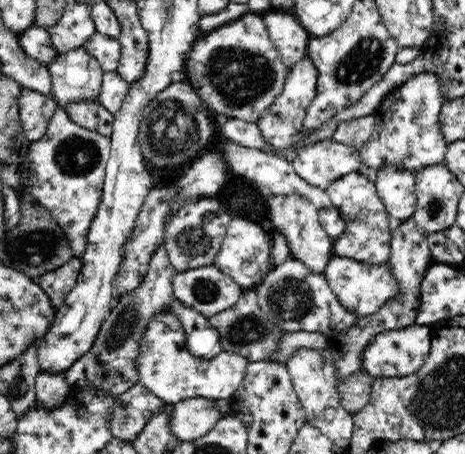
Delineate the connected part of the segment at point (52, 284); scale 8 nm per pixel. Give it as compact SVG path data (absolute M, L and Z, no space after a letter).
M71 258L67 264L47 272L36 280L38 286L49 296L51 303L58 310L63 306L65 298L76 286L82 270L81 258Z

